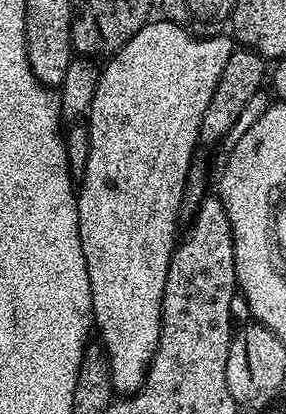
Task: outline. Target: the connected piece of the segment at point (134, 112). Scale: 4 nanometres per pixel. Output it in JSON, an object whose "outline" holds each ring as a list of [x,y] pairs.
{"outline":[[[160,17],[149,21],[122,49],[116,52],[103,64],[100,72],[100,84],[94,93],[94,101],[90,105],[86,122],[90,133],[90,157],[86,157],[86,169],[83,179],[78,183],[76,204],[78,205],[78,233],[82,237],[82,253],[86,257],[86,269],[90,273],[90,293],[92,294],[92,317],[95,330],[100,330],[99,342],[108,356],[110,373],[112,374],[112,389],[117,396],[127,397],[134,395],[136,390],[144,384],[148,367],[152,364],[154,353],[158,349],[160,340],[160,306],[166,289],[166,273],[170,265],[172,252],[176,250],[178,231],[176,222],[182,216],[184,206],[184,186],[188,183],[188,172],[194,166],[192,154],[200,143],[200,126],[202,113],[206,113],[206,105],[210,105],[210,97],[214,97],[214,88],[222,77],[222,69],[226,69],[226,61],[232,56],[234,43],[227,34],[217,33],[211,37],[201,37],[179,23],[173,23],[167,17]]]}

